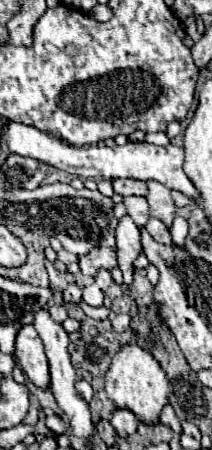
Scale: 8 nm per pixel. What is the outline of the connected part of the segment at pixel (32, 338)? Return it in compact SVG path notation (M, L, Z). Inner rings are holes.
M24 326L16 336L16 358L22 368L22 372L28 376L28 380L42 388L50 388L50 372L48 372L48 360L44 354L44 344L40 336L36 334L34 326Z

